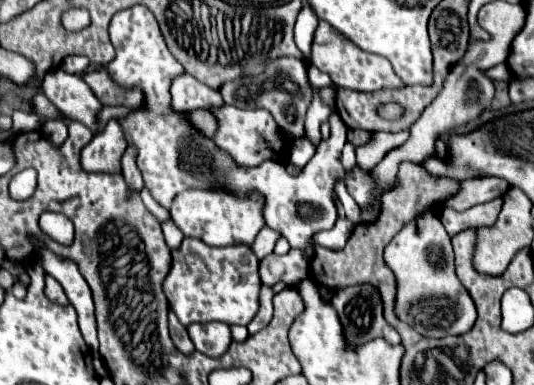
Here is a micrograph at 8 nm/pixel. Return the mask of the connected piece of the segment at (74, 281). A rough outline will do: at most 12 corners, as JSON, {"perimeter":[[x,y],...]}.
{"perimeter":[[41,250],[39,262],[65,290],[79,314],[85,342],[95,350],[91,290],[77,264]]}

